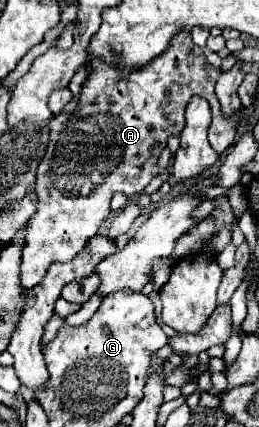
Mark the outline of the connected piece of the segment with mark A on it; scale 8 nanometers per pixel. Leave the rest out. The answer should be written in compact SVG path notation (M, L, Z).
M187 30L175 34L169 48L157 58L153 58L153 62L147 62L125 78L121 78L115 66L107 64L103 58L93 56L89 60L89 66L91 72L83 82L77 110L73 114L61 112L49 120L49 144L45 148L45 158L41 160L35 182L37 212L33 214L33 218L29 218L27 234L23 238L19 276L23 290L31 290L33 286L37 286L53 262L69 262L75 258L77 252L85 248L87 240L97 234L101 222L109 216L111 198L115 192L123 192L125 196L139 194L151 182L151 178L159 174L157 158L167 148L169 136L179 136L185 128L185 108L191 96L203 96L211 106L213 118L209 124L209 142L219 154L223 154L233 144L237 126L241 122L241 114L237 118L233 116L231 120L225 120L221 116L219 102L215 96L215 82L221 70L213 68L205 60L203 50L193 44L191 34Z

